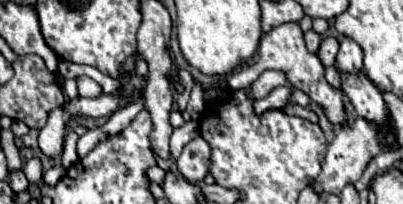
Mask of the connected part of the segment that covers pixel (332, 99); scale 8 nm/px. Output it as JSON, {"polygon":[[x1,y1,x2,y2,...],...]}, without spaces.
{"polygon":[[285,23,285,25,279,25,275,27,271,33,263,35,261,37,261,45,259,45,259,61,255,65,247,65,243,67,241,71,233,73,227,77,227,88,231,91,246,88,265,71,265,69,277,69,277,71,283,71,287,75,287,81,289,85,293,85,295,89,301,89,303,93,309,95,309,99,313,103,317,103,325,117,335,123,335,125,345,125,349,123,349,115,345,113,345,93,341,89,335,89,327,83,325,79,325,69,319,61,317,55,309,53,307,47,305,47,305,41,303,41,303,31,297,23]]}

